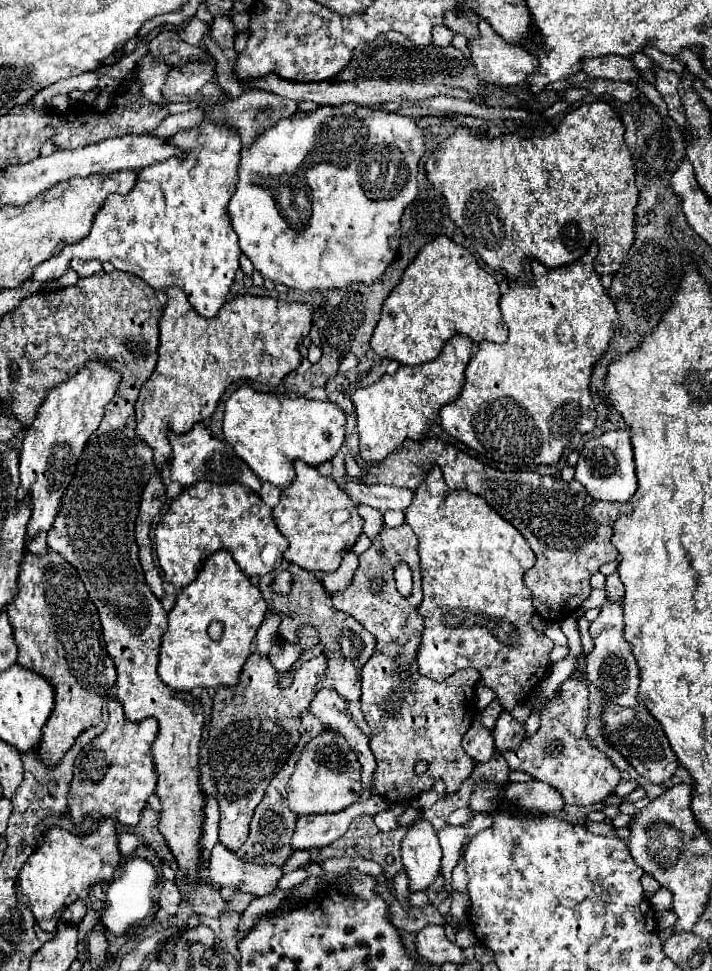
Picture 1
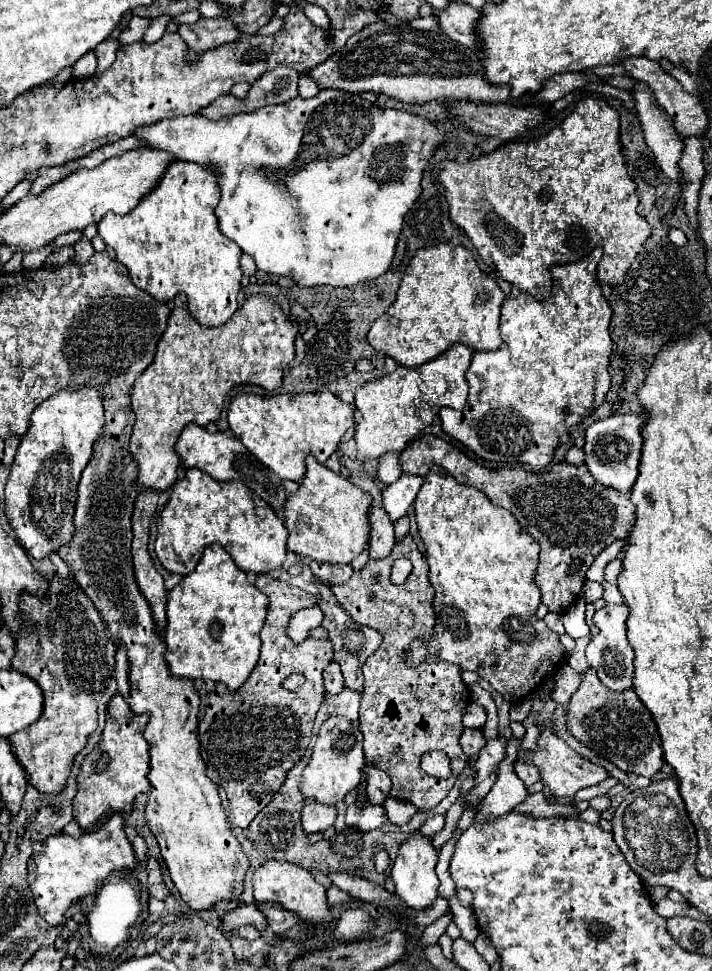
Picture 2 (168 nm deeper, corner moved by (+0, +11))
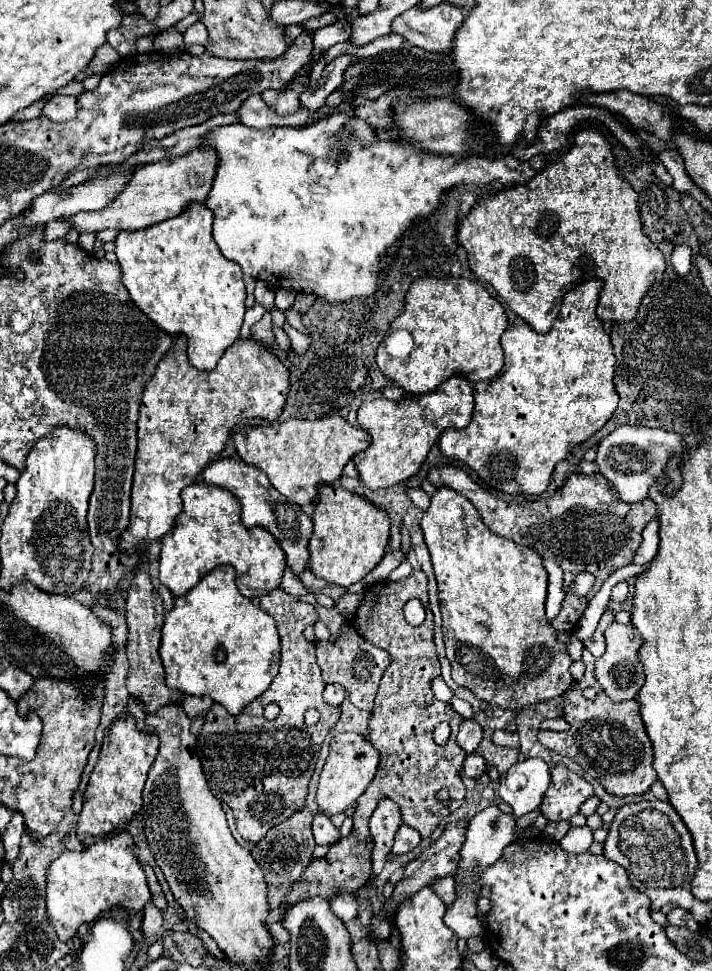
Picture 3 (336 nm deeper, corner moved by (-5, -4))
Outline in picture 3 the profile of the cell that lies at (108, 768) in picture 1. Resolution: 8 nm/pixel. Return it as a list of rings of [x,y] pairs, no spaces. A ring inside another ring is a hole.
[[[124,717],[112,723],[110,731],[104,737],[98,763],[84,791],[84,807],[76,829],[80,841],[84,841],[88,835],[96,839],[112,835],[114,831],[130,823],[130,819],[140,811],[146,775],[158,755],[158,745],[158,735],[140,733],[132,717]]]

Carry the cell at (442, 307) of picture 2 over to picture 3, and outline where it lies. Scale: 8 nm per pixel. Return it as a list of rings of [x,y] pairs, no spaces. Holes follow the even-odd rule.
[[[418,279],[412,283],[408,295],[406,295],[406,309],[400,317],[396,317],[390,325],[388,333],[378,347],[376,363],[384,377],[392,379],[396,385],[400,385],[406,393],[412,395],[424,395],[444,379],[450,379],[454,375],[466,377],[468,383],[488,381],[500,373],[504,367],[502,361],[502,347],[500,347],[500,335],[508,327],[508,317],[504,307],[482,287],[478,281],[470,279]]]

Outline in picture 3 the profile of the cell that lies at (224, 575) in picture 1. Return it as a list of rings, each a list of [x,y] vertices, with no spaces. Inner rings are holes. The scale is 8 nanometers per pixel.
[[[230,565],[216,567],[186,595],[178,597],[172,611],[164,617],[162,639],[160,639],[160,659],[166,673],[166,685],[178,689],[186,695],[208,695],[216,703],[224,705],[228,713],[238,715],[250,701],[260,697],[276,677],[280,667],[280,639],[274,619],[254,607],[236,587],[236,573]]]

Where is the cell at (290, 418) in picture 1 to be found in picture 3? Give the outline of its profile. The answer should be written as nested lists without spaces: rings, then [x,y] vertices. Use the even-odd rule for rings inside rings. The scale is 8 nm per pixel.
[[[322,417],[316,421],[288,419],[280,425],[246,427],[234,435],[240,459],[264,471],[274,489],[296,505],[314,503],[320,485],[332,485],[340,479],[344,465],[360,451],[366,451],[368,443],[372,443],[370,435],[342,417]]]

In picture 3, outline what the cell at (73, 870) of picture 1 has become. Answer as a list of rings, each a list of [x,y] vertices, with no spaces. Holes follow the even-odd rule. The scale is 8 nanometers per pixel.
[[[122,831],[112,837],[98,839],[84,851],[64,851],[48,869],[46,907],[50,923],[60,941],[68,941],[78,933],[78,927],[92,923],[112,907],[124,907],[130,915],[140,913],[150,901],[150,891],[142,865],[134,855],[130,833]]]

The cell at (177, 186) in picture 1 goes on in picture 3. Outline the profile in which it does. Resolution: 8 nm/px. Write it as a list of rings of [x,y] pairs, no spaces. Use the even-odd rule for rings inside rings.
[[[200,203],[188,207],[182,215],[156,223],[136,233],[120,231],[116,239],[116,257],[122,267],[122,285],[128,289],[134,305],[148,315],[168,335],[184,335],[188,339],[188,359],[200,371],[212,371],[224,351],[238,339],[246,313],[246,289],[240,265],[224,259],[212,239],[212,211]]]

